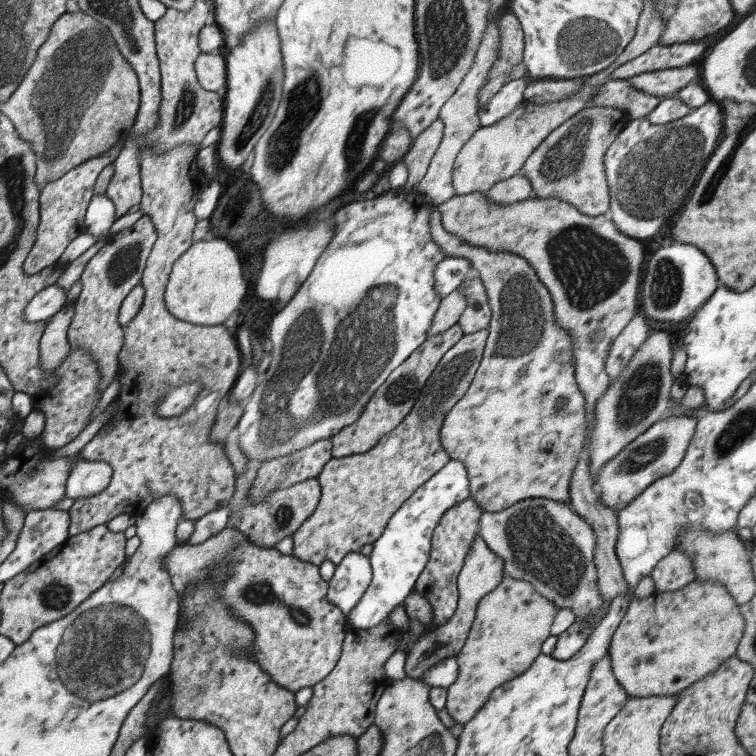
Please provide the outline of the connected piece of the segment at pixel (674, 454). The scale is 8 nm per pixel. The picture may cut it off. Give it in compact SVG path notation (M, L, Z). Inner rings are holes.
M690 415L664 417L626 445L593 479L594 489L599 493L602 504L614 509L622 502L632 502L655 480L676 470L690 446L697 422L698 419Z

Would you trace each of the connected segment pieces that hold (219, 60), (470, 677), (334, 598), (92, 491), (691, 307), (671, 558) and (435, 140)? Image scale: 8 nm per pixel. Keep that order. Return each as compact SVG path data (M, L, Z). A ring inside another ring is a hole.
M223 52L219 54L200 53L195 62L196 78L206 89L218 92L225 87L225 57Z
M505 576L492 592L486 594L478 602L476 616L472 622L468 638L466 638L462 650L458 652L459 656L455 658L459 667L456 683L447 688L445 707L455 723L455 728L452 729L454 733L463 730L462 727L473 719L476 712L482 708L482 705L498 686L513 680L530 668L541 653L542 643L550 636L554 616L558 610L556 604L552 600L544 598L530 582L516 580L508 576Z
M348 552L340 564L335 566L327 599L348 616L363 598L372 578L370 558L362 552Z
M84 458L74 462L66 481L66 497L90 498L100 494L109 484L112 467L106 461L89 461Z
M682 243L658 248L644 263L640 313L650 321L682 322L704 306L719 286L716 268L701 249Z
M673 550L659 560L652 573L656 593L678 590L696 578L694 563L684 551Z
M438 118L413 139L412 147L401 160L408 168L408 179L400 190L414 191L422 181L436 149L440 146L443 130L444 123Z

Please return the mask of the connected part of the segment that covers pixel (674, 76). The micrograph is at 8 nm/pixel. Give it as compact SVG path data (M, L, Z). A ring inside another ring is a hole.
M695 63L686 67L643 72L628 79L628 82L632 88L650 96L675 96L676 92L688 84L698 82L698 69Z

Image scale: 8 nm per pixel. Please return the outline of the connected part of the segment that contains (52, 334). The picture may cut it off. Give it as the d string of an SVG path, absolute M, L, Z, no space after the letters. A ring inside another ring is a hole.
M66 304L60 312L47 322L40 340L40 369L44 373L54 371L64 363L70 346L67 339L68 326L75 314L73 304Z

